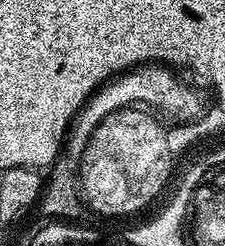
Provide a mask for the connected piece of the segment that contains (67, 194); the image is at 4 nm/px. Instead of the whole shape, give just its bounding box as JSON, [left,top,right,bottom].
[39,63,205,221]

